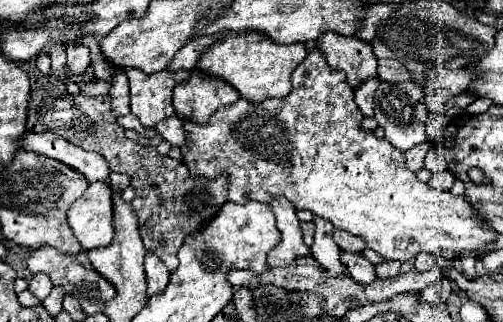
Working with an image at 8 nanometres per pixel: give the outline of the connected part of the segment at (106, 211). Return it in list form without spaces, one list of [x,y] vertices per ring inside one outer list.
[[[106,181],[88,185],[86,193],[76,199],[66,211],[68,225],[82,245],[82,249],[94,249],[110,245],[114,237],[112,229],[112,191]]]

